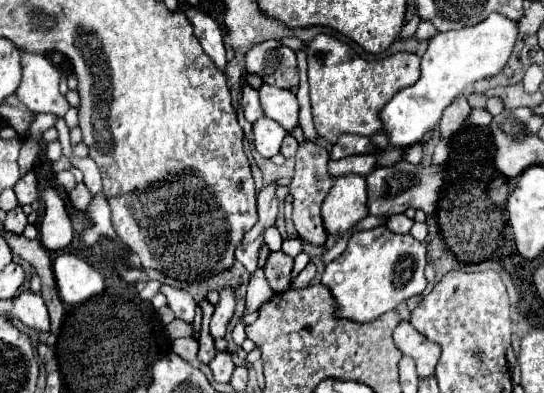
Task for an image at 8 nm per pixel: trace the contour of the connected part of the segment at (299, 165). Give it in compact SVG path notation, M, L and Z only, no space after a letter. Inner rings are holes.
M304 140L298 150L296 150L296 166L294 166L294 176L292 176L292 182L288 184L288 190L290 190L290 196L294 198L292 206L294 206L294 212L292 212L292 220L294 220L294 226L296 226L296 232L298 236L308 242L308 244L314 244L314 246L322 246L328 238L328 232L324 228L324 222L322 222L322 214L320 214L320 208L322 208L322 202L326 198L326 194L330 192L332 184L334 184L334 176L328 172L328 162L330 162L330 156L328 156L328 150L324 150L322 146L318 146L316 142L312 140Z

